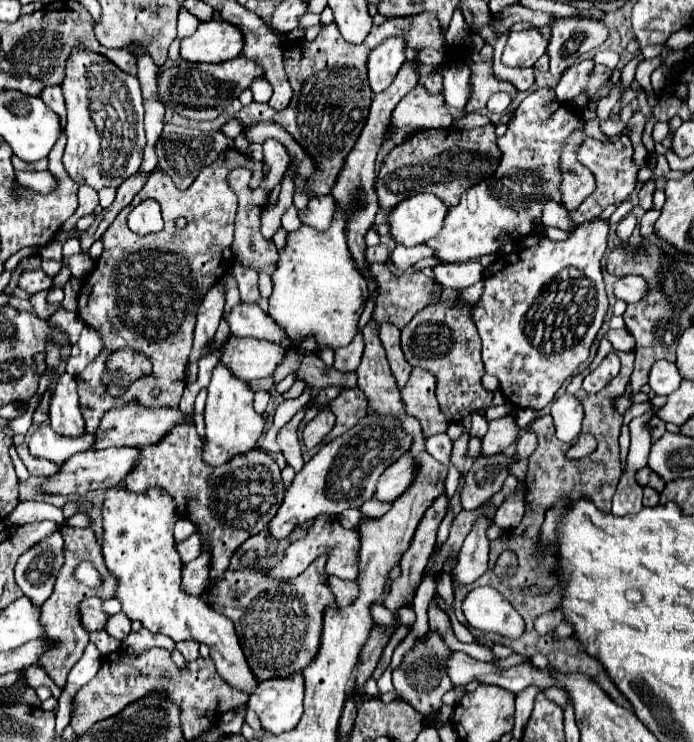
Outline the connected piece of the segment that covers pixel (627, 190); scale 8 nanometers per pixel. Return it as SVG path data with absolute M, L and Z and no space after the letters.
M622 135L622 139L617 140L616 143L599 142L599 140L593 140L593 138L585 138L585 142L581 144L581 150L579 150L579 160L595 174L597 188L595 188L593 196L589 196L589 200L585 200L585 204L581 204L581 208L577 212L571 212L571 218L577 226L593 220L607 206L621 204L633 192L635 178L637 178L637 166L633 164L631 154L633 154L633 147L626 135Z

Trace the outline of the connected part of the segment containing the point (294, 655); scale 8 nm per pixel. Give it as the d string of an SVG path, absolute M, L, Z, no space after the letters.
M265 526L259 534L245 541L232 556L223 578L215 580L207 590L207 602L217 612L233 620L247 664L259 682L269 678L291 678L303 672L305 666L309 666L309 662L317 656L323 612L327 608L337 608L335 596L327 586L326 556L313 560L311 566L293 580L263 578L255 568L241 566L240 553L252 547L258 551L259 568L265 568L272 558L276 558L276 550L271 556L266 550L268 537L268 526Z

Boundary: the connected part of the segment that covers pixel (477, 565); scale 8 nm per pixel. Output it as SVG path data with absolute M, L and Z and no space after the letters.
M479 516L457 554L457 566L453 570L453 576L463 586L475 582L487 570L489 540L485 532L491 524L493 524L491 518Z

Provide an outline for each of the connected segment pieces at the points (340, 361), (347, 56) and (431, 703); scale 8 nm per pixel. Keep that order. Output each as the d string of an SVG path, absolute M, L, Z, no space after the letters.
M359 334L349 346L345 348L337 348L335 352L335 368L339 372L355 372L357 364L361 362L361 354L363 354L363 336Z
M413 14L413 16L397 16L389 18L381 26L373 26L369 36L363 44L345 44L343 36L337 32L335 24L325 26L319 36L313 42L289 42L285 46L285 70L293 88L293 100L289 106L281 112L273 112L269 104L257 104L251 102L249 106L243 106L235 120L239 120L241 128L249 128L251 124L271 120L281 124L303 148L309 156L315 160L315 172L307 178L305 190L297 192L293 196L293 204L297 210L305 208L311 196L319 194L331 194L331 188L335 186L337 174L343 168L343 162L351 148L355 146L367 114L371 106L373 92L369 92L369 80L365 76L365 56L385 40L385 36L393 36L393 32L405 32L405 42L408 47L415 50L423 48L444 49L447 44L443 36L441 22L435 14Z
M429 630L423 638L417 638L413 648L403 656L403 662L393 670L393 686L405 702L409 702L423 716L435 716L443 704L443 694L453 688L453 682L447 676L447 658L453 650L445 644L437 630Z

